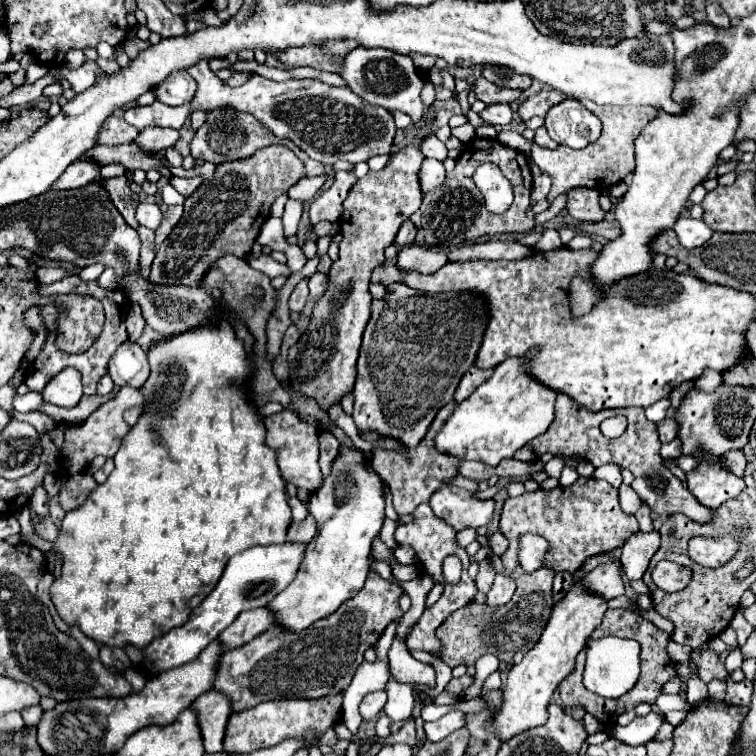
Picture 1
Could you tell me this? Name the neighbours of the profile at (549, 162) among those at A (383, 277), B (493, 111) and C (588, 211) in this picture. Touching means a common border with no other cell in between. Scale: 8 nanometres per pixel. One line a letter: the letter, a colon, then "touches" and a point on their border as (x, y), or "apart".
A: apart
B: apart
C: touches (584, 186)

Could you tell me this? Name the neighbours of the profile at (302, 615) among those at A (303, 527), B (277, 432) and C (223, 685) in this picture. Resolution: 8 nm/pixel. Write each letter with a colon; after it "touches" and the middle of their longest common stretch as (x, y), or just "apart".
A: touches (316, 526)
B: touches (318, 487)
C: touches (328, 615)

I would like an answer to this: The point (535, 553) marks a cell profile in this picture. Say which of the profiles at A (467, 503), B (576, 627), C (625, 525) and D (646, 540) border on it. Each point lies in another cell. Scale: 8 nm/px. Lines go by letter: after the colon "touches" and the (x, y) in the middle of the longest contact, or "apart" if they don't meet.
A: apart
B: apart
C: touches (518, 544)
D: apart

